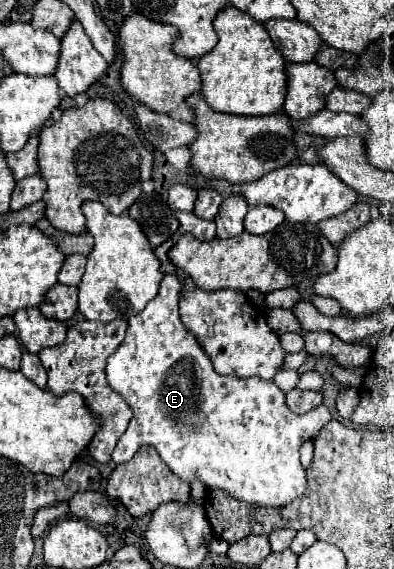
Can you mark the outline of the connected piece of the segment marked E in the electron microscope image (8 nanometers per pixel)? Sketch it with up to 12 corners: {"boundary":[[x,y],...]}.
{"boundary":[[165,276],[107,358],[183,482],[281,508],[331,420],[275,382],[217,374]]}

